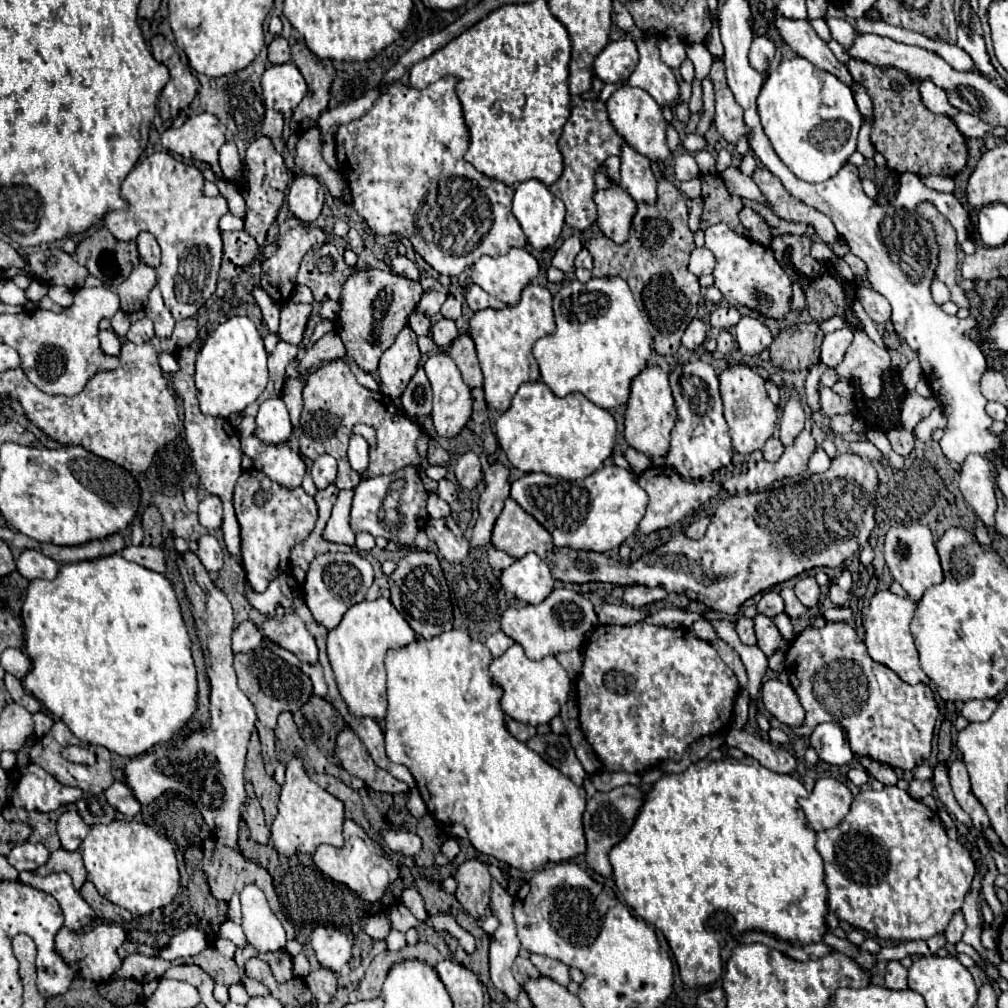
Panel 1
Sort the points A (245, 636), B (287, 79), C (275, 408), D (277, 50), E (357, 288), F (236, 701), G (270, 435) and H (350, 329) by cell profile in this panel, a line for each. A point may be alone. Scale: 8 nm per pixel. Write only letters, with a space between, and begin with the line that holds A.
A
B
C G
D
E H
F

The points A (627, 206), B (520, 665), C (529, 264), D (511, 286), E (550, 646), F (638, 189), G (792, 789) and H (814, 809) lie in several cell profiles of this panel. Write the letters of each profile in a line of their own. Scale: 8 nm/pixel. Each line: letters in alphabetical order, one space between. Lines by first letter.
A
B
C D
E
F
G
H

